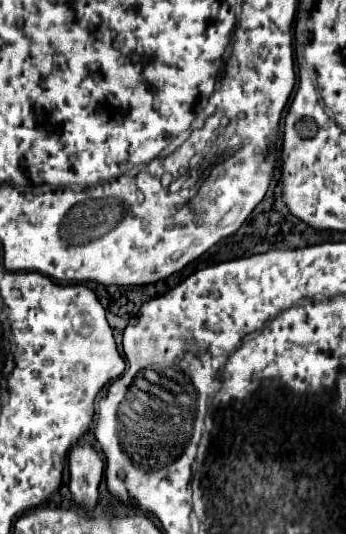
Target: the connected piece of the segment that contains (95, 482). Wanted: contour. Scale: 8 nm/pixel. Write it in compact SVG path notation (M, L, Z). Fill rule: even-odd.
M75 445L69 453L69 489L75 503L79 503L83 509L93 509L97 503L103 467L105 463L101 453L91 445Z

